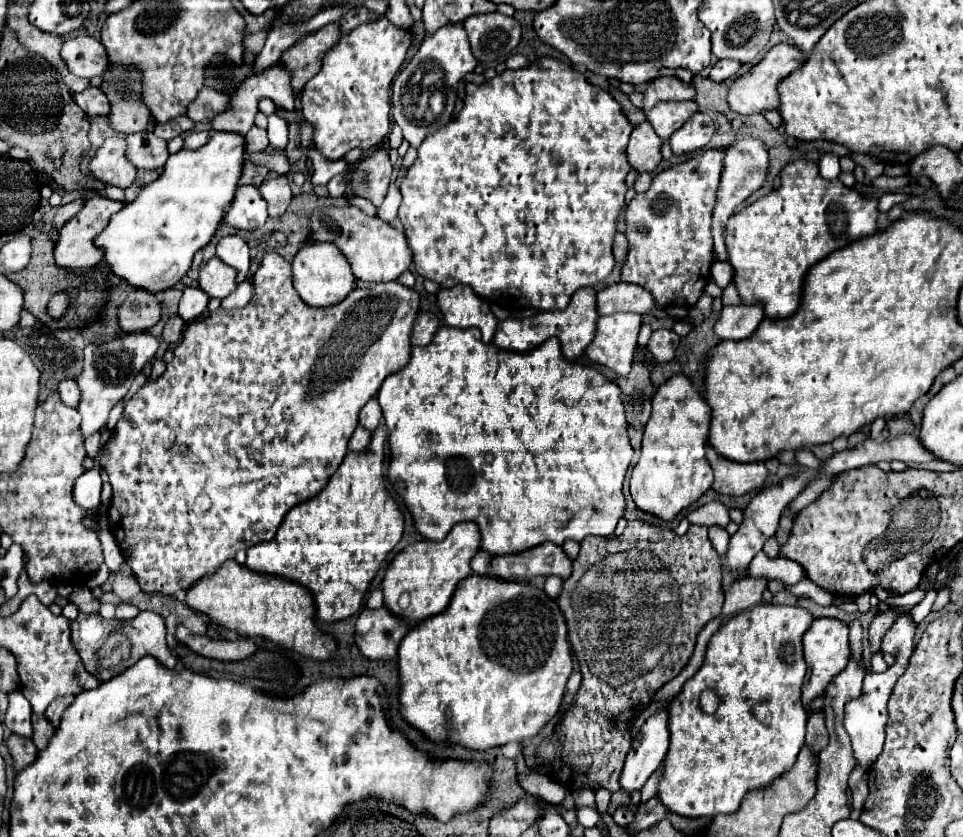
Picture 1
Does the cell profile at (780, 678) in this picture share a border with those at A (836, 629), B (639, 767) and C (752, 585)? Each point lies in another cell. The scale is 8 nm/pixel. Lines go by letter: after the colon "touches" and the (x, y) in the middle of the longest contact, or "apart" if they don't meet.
A: touches (806, 664)
B: touches (668, 734)
C: touches (745, 609)

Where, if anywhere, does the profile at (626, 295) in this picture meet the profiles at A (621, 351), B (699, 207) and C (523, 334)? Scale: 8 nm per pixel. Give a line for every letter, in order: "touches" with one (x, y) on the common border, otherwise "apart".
A: touches (621, 311)
B: touches (643, 288)
C: touches (595, 304)

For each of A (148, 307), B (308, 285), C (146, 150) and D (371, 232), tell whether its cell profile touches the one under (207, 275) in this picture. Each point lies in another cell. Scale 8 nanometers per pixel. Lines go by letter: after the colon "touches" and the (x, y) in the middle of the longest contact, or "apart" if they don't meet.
A: apart
B: apart
C: apart
D: apart

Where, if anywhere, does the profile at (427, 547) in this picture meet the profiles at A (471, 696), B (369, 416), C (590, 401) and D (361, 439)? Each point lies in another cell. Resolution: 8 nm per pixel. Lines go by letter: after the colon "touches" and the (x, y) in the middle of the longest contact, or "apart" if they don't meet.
A: touches (445, 607)
B: apart
C: touches (453, 527)
D: apart

